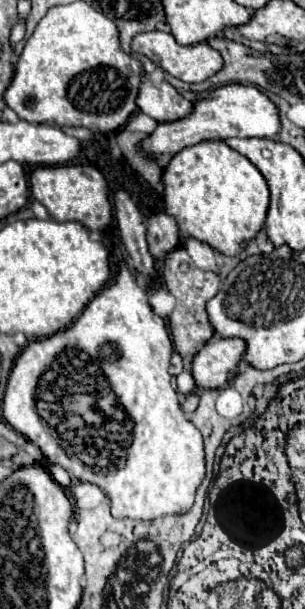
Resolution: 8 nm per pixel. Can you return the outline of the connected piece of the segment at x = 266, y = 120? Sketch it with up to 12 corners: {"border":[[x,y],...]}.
{"border":[[224,85],[142,141],[152,157],[280,133],[278,105]]}

